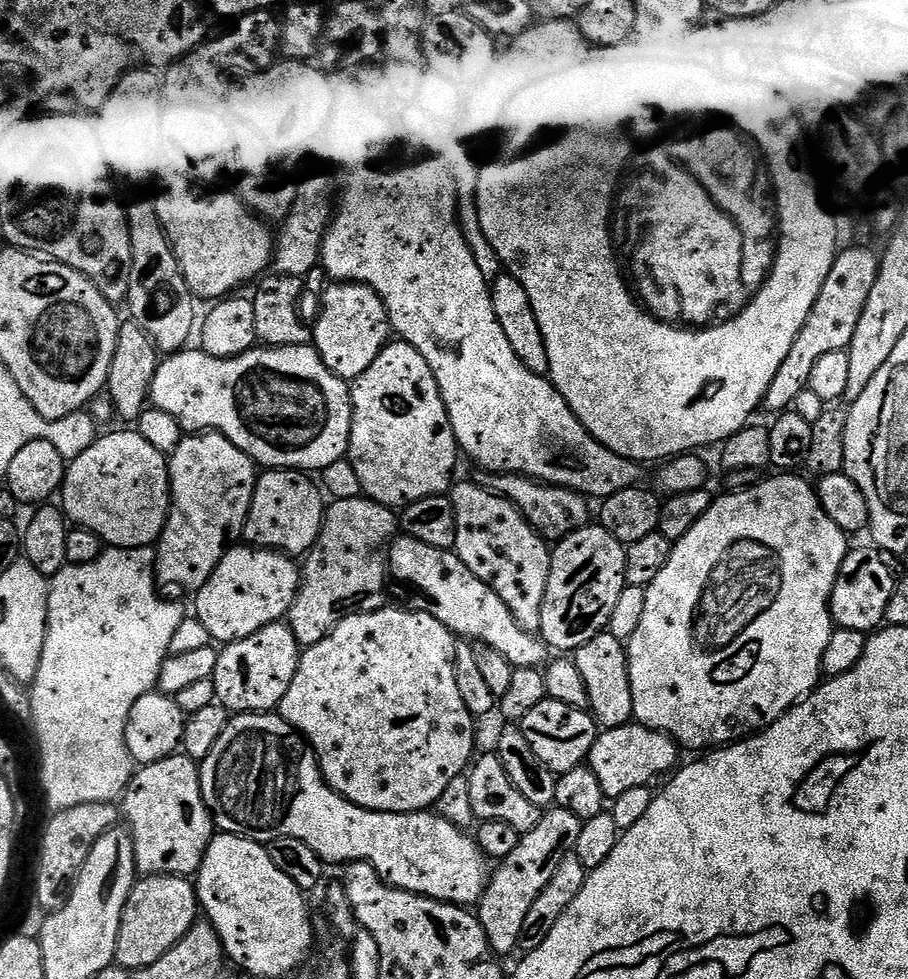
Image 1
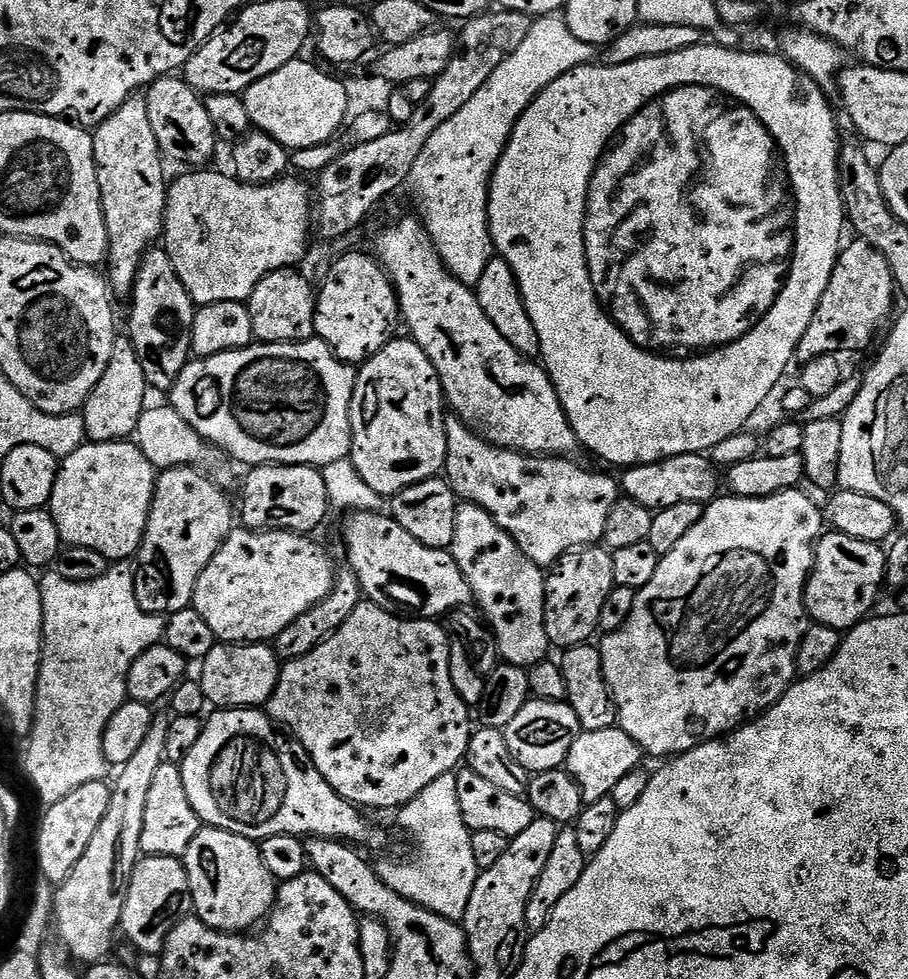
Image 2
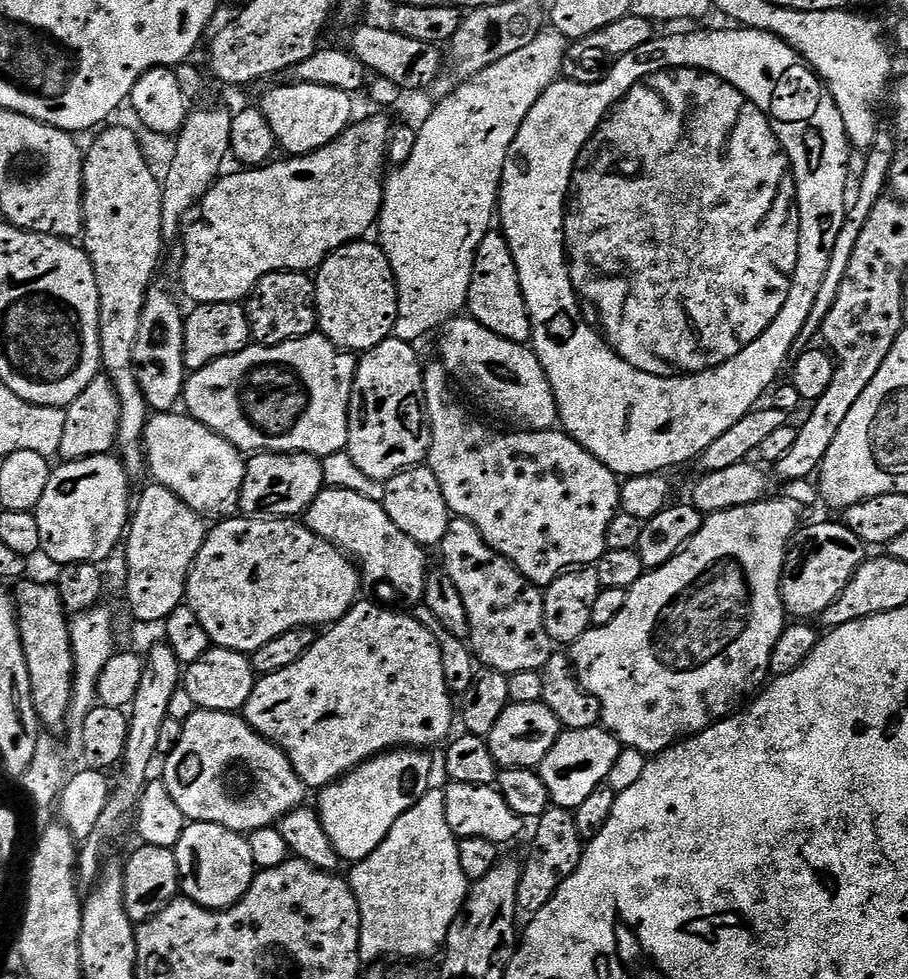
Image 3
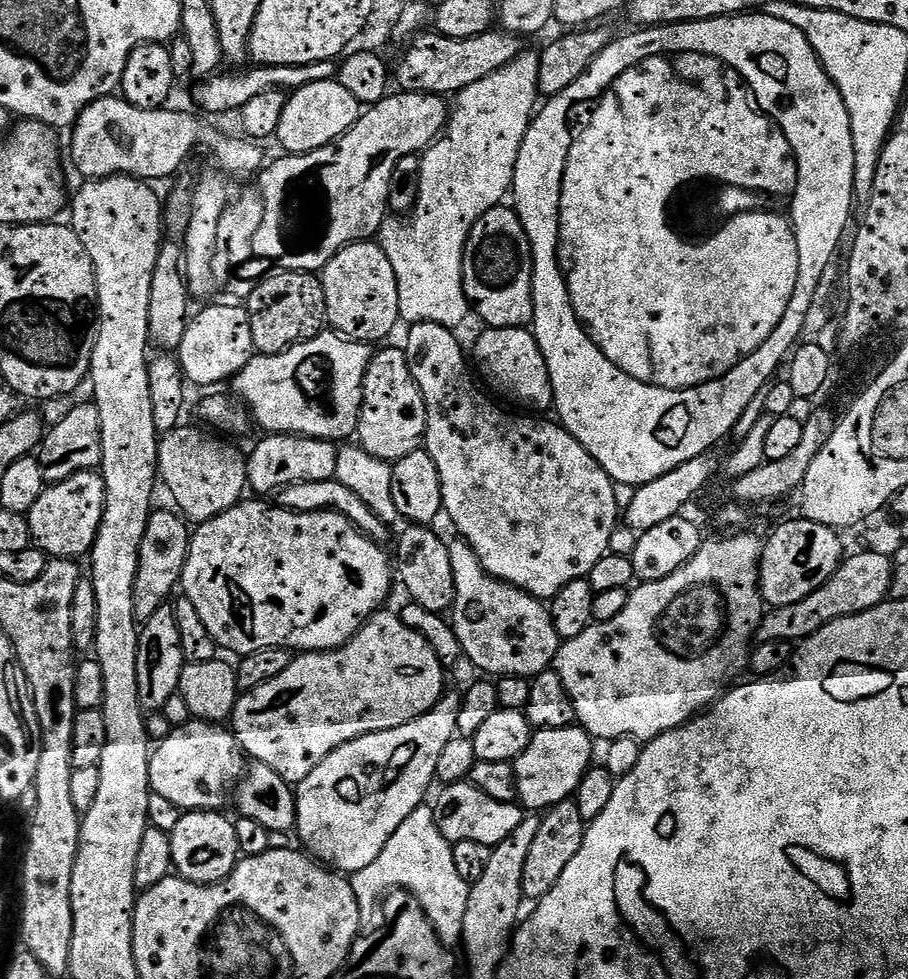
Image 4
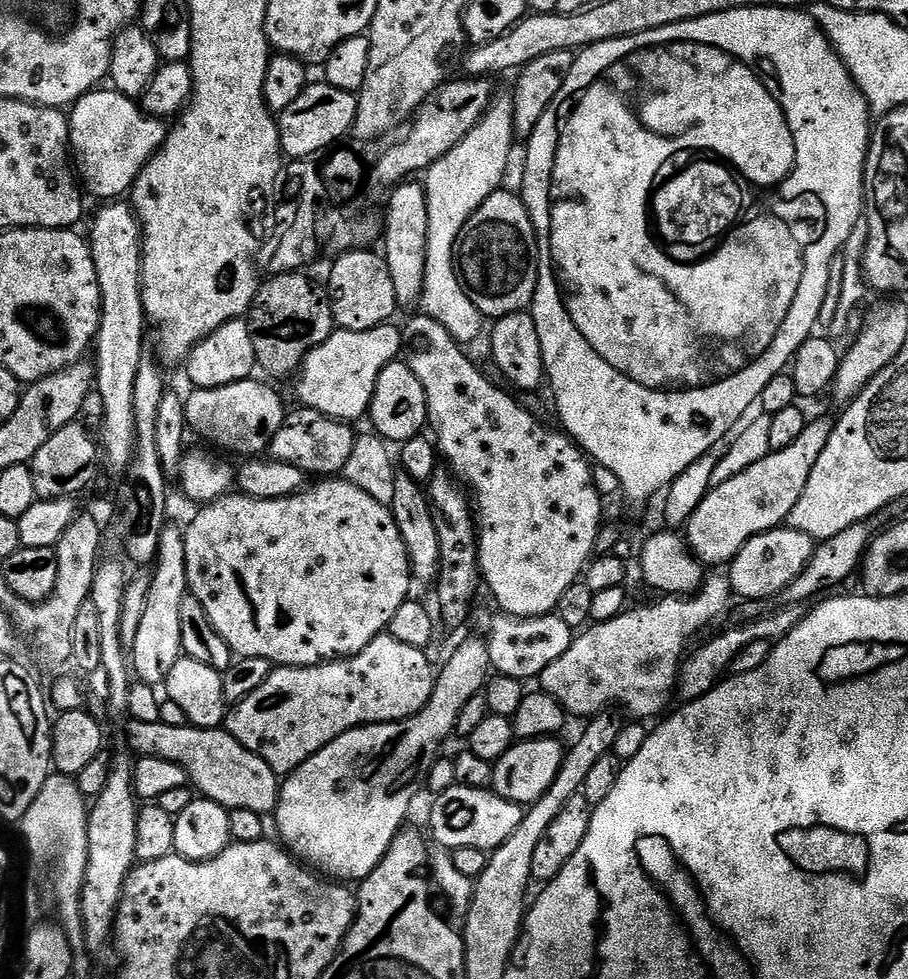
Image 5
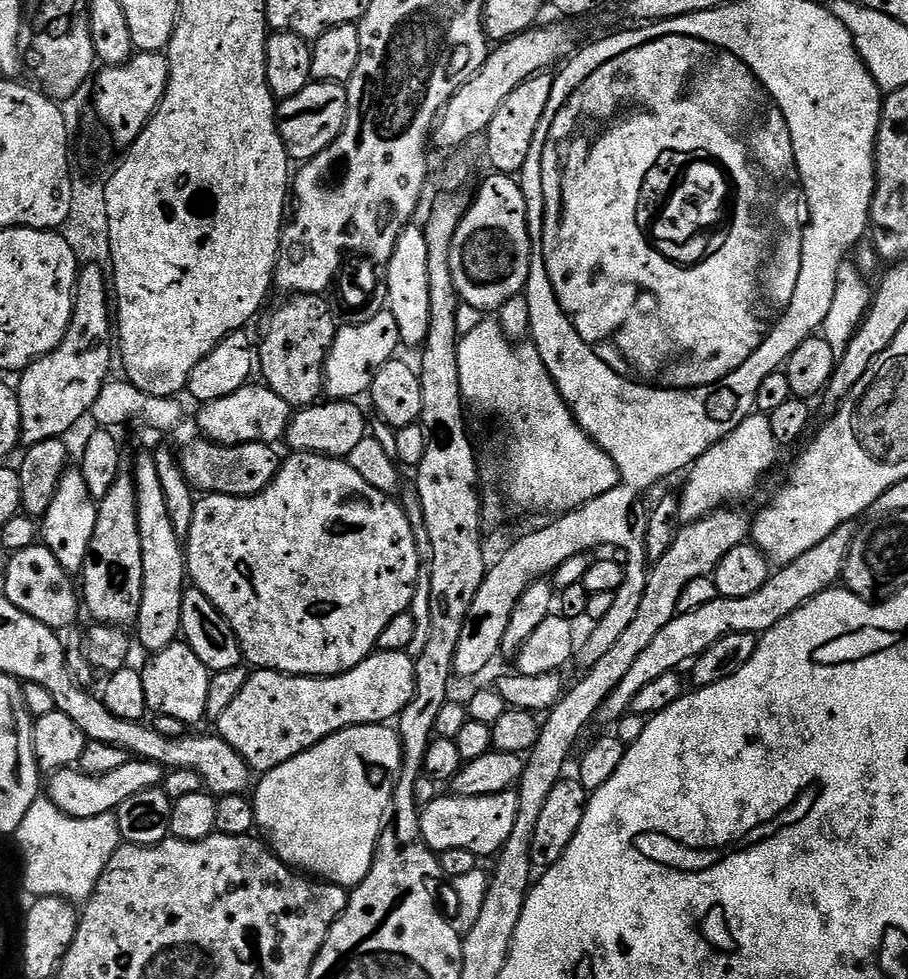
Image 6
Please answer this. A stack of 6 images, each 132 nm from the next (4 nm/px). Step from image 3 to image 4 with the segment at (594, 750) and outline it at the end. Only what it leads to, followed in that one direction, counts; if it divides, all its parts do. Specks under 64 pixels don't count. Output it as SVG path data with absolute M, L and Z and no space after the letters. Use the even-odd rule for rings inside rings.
M541 728L532 735L530 746L514 761L516 795L525 809L547 810L579 793L584 775L593 767L593 737L583 728Z

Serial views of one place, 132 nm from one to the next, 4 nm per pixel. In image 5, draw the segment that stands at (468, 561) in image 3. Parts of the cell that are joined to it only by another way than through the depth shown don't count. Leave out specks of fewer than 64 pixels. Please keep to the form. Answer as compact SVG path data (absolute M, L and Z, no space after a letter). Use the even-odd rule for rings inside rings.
M495 614L485 626L482 643L488 654L488 663L499 675L513 676L521 682L539 677L550 662L554 662L572 645L574 630L555 614L547 616L510 616Z

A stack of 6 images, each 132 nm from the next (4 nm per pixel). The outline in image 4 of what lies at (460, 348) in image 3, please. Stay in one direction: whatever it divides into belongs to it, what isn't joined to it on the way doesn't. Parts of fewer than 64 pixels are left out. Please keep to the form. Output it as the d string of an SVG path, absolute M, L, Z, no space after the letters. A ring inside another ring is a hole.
M527 327L489 328L476 340L476 356L488 367L488 372L500 384L505 384L514 395L528 404L544 408L553 403L552 383L548 377L548 367L540 353L535 336Z

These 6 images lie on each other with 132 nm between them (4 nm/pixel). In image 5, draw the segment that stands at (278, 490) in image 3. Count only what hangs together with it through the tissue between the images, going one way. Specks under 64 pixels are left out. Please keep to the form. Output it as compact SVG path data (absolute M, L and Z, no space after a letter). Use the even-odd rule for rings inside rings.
M297 407L297 412L289 411L284 424L273 436L270 447L271 459L280 460L284 464L293 464L306 474L313 472L316 478L332 478L343 473L346 458L350 458L350 450L354 450L357 433L352 432L353 425L343 420L333 420L323 416L313 408Z

